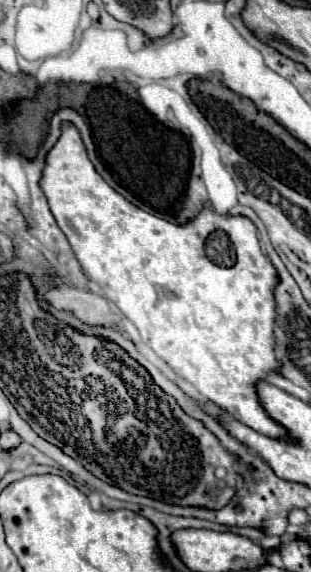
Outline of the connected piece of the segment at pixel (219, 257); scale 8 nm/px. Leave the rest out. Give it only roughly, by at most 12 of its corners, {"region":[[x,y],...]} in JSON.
{"region":[[62,121],[40,189],[82,269],[178,377],[286,439],[276,271],[254,223],[184,225]]}

